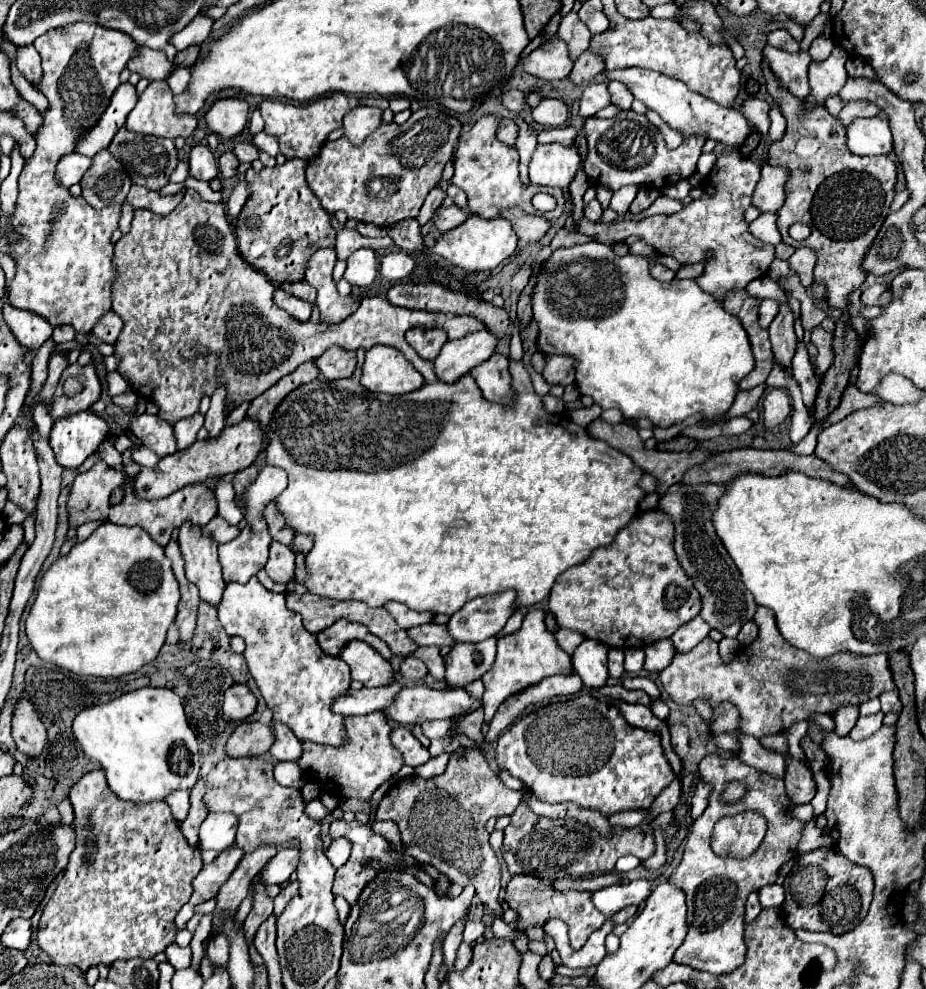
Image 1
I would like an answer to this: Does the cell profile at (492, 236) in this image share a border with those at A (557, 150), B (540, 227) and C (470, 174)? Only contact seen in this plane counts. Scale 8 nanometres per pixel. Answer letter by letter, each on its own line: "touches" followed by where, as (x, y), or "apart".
A: apart
B: touches (512, 227)
C: touches (486, 218)

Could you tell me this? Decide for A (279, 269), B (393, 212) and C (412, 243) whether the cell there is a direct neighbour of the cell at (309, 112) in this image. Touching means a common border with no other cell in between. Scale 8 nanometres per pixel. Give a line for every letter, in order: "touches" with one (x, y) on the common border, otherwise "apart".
A: touches (297, 157)
B: touches (318, 152)
C: apart

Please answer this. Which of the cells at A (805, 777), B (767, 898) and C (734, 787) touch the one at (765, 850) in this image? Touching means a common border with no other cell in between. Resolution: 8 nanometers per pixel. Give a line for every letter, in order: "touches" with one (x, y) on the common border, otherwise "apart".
A: touches (787, 793)
B: touches (765, 886)
C: touches (738, 800)

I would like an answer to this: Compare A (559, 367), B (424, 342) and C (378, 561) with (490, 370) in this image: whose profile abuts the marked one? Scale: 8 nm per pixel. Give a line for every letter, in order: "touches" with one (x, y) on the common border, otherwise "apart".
A: apart
B: apart
C: touches (492, 400)

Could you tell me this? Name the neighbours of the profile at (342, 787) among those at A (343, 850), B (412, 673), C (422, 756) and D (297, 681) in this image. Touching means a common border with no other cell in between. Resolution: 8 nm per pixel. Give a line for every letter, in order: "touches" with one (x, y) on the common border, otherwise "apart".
A: apart
B: apart
C: touches (395, 747)
D: touches (331, 745)

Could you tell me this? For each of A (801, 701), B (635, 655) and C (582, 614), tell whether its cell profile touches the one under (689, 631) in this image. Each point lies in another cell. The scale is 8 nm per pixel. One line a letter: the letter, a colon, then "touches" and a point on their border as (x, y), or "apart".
A: touches (694, 646)
B: apart
C: touches (683, 624)

